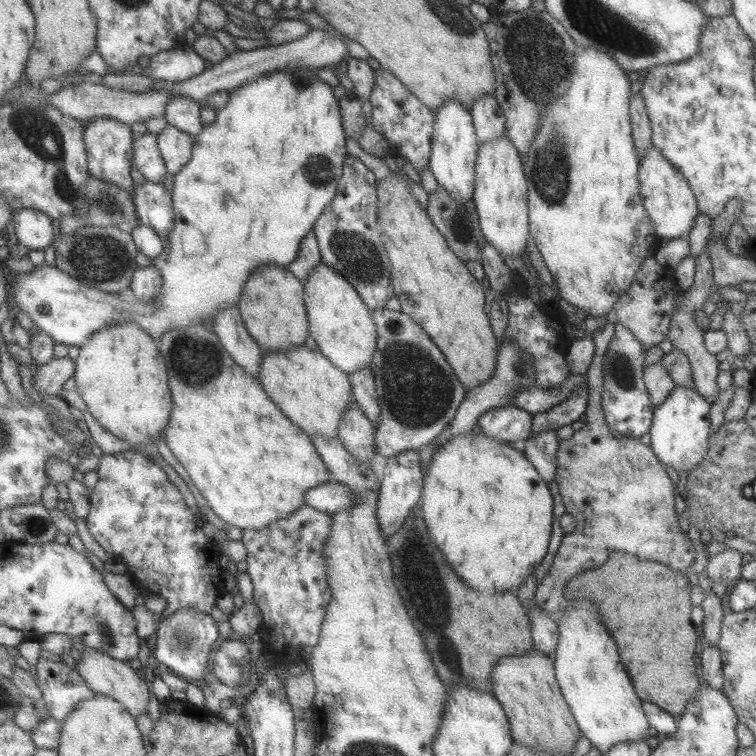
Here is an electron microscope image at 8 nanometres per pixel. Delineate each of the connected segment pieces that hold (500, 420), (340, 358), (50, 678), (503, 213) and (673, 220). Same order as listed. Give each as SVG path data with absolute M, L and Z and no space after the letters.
M509 404L486 410L475 427L491 439L519 445L529 437L531 418L532 413Z
M317 264L309 271L306 280L302 282L303 299L308 320L308 334L316 343L316 348L329 362L344 373L350 374L361 367L369 366L376 350L376 330L371 316L371 310L363 303L359 294L347 283L341 274L333 267Z
M39 656L35 666L34 681L41 690L40 694L48 716L55 721L62 723L77 702L84 702L85 699L94 696L76 669L63 662L53 662Z
M505 133L479 144L474 166L472 201L479 219L484 242L497 248L500 257L519 257L525 251L528 235L528 190L523 174L521 157Z
M651 145L639 161L638 179L643 209L650 219L654 234L665 240L672 240L672 238L681 236L686 238L689 229L693 226L695 217L699 214L699 210L697 210L696 200L688 182L677 170L677 167L671 165L661 155L661 151Z

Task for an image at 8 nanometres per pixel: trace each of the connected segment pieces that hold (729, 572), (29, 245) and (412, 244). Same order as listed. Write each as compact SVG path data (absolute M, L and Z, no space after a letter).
M723 549L710 555L704 568L710 583L734 583L742 569L741 556L737 550Z
M18 208L12 212L13 232L16 240L29 251L43 251L52 245L51 218L40 210Z
M389 175L376 181L377 212L376 224L380 229L383 249L391 265L390 284L393 297L400 304L400 311L411 317L425 332L439 351L445 356L449 367L465 390L489 379L495 370L499 342L493 335L487 314L483 310L483 288L453 252L448 248L445 238L433 226L417 199L411 195L407 181L401 175Z

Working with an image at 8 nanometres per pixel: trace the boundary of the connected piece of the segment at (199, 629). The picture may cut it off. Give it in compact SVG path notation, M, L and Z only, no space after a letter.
M182 608L173 611L169 617L159 622L153 652L157 662L165 664L172 674L200 685L205 682L205 673L211 672L208 661L220 639L217 622L211 615L195 609Z

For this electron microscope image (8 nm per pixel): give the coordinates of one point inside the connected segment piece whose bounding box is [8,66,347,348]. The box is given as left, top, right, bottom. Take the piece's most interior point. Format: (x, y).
(259, 176)

